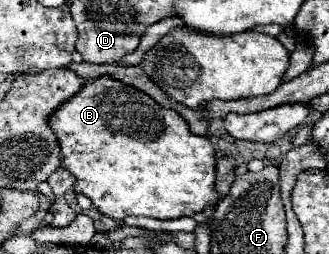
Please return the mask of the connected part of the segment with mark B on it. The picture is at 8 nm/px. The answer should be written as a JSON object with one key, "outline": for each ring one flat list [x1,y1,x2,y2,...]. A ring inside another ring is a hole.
{"outline":[[110,76,88,82,70,102,62,104,56,114,52,114,50,126,54,134,58,134,62,164,78,180,74,190,86,194,94,202,96,210,114,220,124,220,126,216,172,220,194,216,218,204,220,194,214,190,216,158,208,136,192,134,188,122,178,112,162,108,154,98,136,88,130,88]]}

